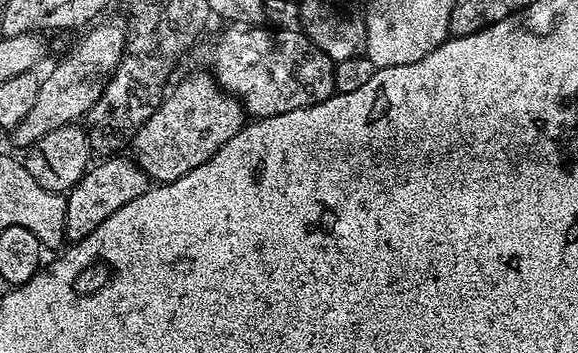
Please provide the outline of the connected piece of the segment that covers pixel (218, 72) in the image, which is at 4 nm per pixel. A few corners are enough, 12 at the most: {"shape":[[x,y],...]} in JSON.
{"shape":[[226,25],[208,70],[254,119],[335,94],[301,30]]}

